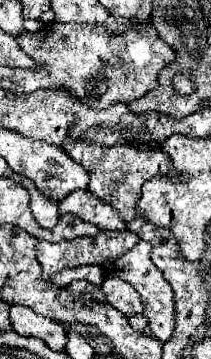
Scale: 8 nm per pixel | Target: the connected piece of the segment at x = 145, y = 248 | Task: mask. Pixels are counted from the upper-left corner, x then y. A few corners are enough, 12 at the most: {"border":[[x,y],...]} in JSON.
{"border":[[151,243],[105,263],[105,275],[133,285],[149,329],[173,333],[173,291],[153,265]]}

